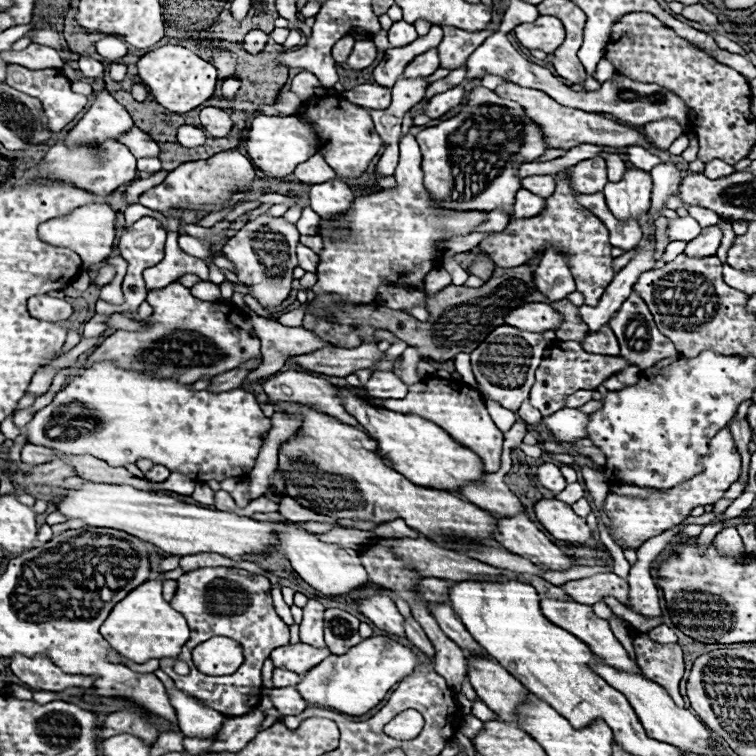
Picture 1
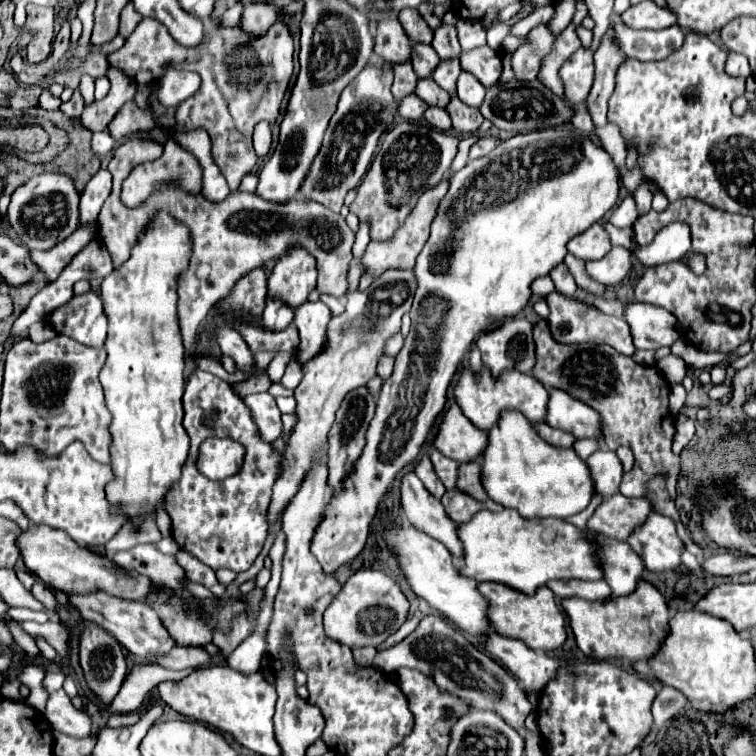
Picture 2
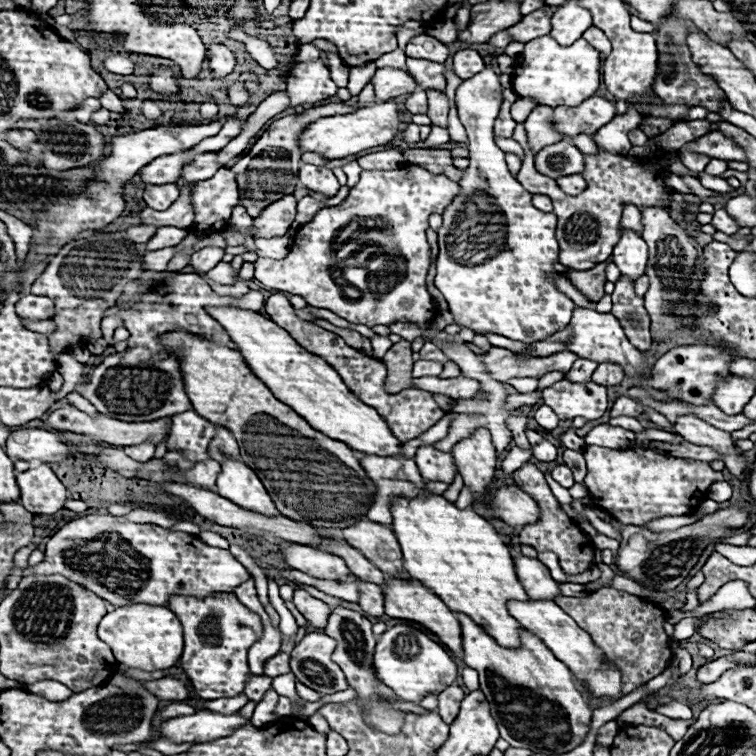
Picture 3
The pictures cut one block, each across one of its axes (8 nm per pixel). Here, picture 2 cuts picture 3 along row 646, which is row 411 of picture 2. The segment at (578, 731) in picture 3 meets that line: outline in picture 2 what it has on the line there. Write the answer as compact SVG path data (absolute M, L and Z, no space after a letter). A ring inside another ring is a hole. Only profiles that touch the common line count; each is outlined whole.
M464 368L460 372L458 384L454 388L454 396L456 396L458 406L466 414L466 418L484 432L488 432L492 426L496 426L502 410L506 410L506 408L514 408L514 410L522 412L534 424L542 422L546 418L546 406L548 406L548 398L550 398L548 390L534 376L520 374L518 370L508 370L498 380L494 380L486 368L482 368L478 374L474 374L470 368Z

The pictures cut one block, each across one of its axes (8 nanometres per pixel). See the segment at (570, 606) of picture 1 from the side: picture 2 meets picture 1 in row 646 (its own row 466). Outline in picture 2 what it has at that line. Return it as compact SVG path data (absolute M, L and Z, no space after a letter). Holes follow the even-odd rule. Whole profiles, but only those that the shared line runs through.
M606 448L596 450L588 458L588 466L592 472L596 492L604 494L604 498L610 498L620 492L618 488L620 488L624 470L622 470L622 462L618 460L618 456L612 450L606 450Z

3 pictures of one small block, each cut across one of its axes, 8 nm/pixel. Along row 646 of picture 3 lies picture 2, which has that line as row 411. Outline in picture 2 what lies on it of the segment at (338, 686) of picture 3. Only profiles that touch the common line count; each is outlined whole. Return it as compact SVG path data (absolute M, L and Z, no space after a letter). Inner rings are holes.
M388 270L388 274L374 280L370 286L370 292L356 292L348 296L346 310L340 316L334 316L326 330L326 344L324 348L306 364L302 364L302 382L294 390L294 398L298 402L296 406L296 426L290 434L290 440L284 450L284 460L280 462L280 476L276 478L272 486L272 500L266 512L266 524L276 526L288 506L288 502L294 498L294 494L300 490L300 484L304 482L306 474L312 470L314 464L326 464L326 444L328 444L328 432L334 424L334 414L340 408L340 402L344 396L360 386L364 386L370 378L376 376L376 364L384 356L384 344L388 338L400 332L400 318L406 314L412 306L412 294L416 290L416 280L412 270ZM390 284L392 292L392 314L388 318L372 316L368 308L368 300L372 290L378 286Z

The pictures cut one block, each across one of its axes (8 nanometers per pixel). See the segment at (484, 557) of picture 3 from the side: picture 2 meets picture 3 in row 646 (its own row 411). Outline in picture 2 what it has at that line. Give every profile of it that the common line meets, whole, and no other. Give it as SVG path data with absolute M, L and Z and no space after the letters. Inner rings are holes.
M508 410L498 426L488 432L482 484L496 504L518 510L524 518L568 518L582 512L594 496L588 464L572 448L556 448L544 442L516 410Z

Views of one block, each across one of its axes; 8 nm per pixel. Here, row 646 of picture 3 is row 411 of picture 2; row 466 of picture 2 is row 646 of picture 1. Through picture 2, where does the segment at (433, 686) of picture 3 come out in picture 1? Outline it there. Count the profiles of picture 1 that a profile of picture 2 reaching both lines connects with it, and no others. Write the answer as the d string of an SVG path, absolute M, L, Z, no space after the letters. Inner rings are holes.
M372 636L352 646L342 656L330 654L324 658L302 676L302 680L296 684L296 690L310 706L324 706L340 714L362 716L370 712L378 702L382 702L394 684L412 674L416 664L418 658L410 648L390 640L388 636Z

